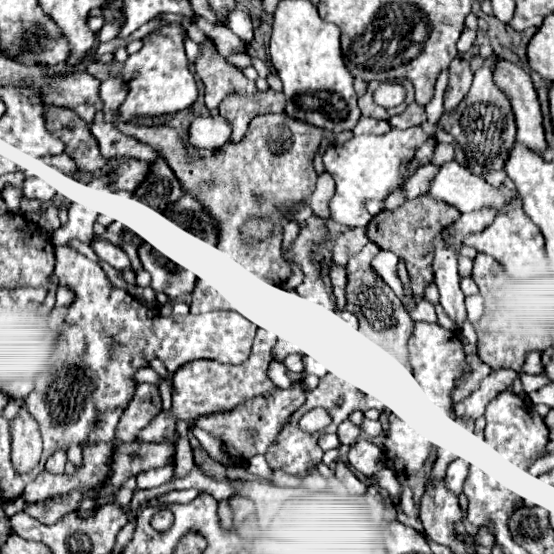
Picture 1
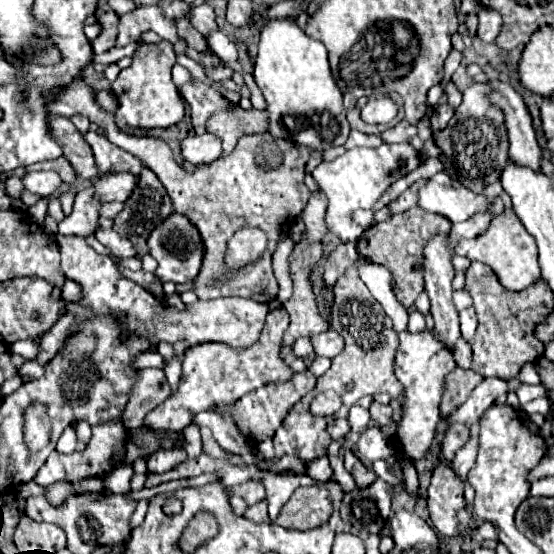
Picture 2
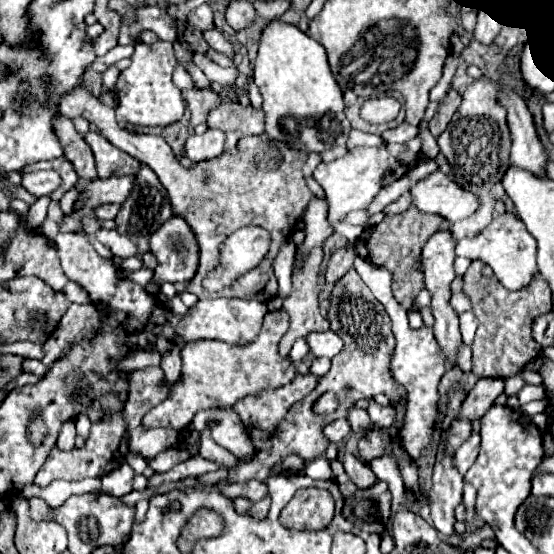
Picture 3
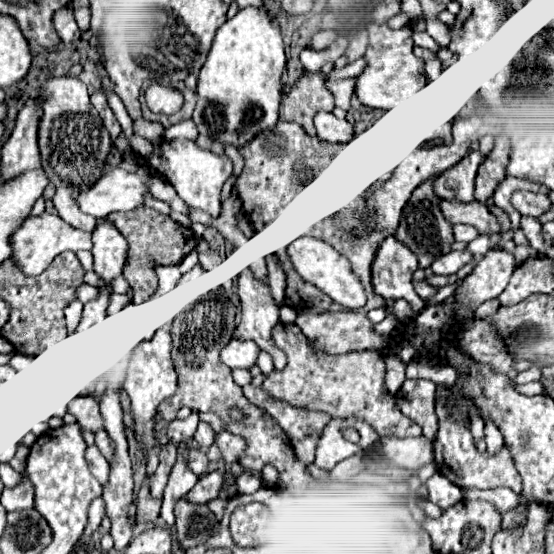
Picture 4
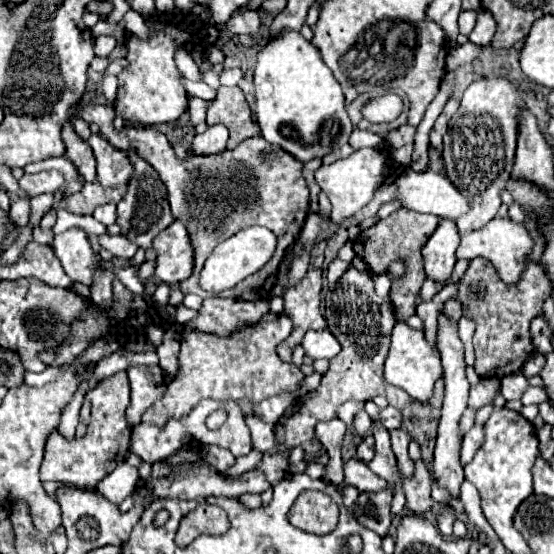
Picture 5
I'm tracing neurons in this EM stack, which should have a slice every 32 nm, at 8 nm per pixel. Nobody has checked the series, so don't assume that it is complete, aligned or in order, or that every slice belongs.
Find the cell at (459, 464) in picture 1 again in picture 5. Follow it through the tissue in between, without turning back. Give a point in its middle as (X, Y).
(474, 440)

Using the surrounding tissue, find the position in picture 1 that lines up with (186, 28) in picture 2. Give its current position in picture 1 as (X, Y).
(201, 5)

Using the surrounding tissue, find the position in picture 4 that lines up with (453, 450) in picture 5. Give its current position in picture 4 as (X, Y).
(113, 465)

